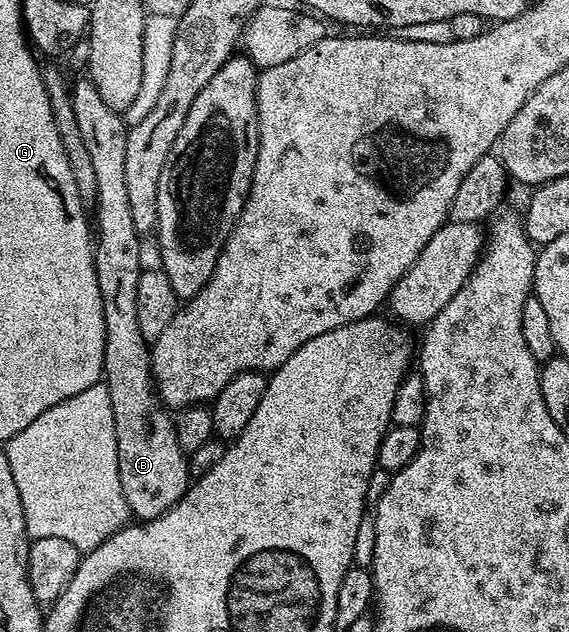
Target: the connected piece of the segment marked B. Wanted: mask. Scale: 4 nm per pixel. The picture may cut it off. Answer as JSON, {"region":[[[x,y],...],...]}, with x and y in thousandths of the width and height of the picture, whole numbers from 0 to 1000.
{"region":[[[144,127],[144,130],[134,131],[130,128],[125,147],[132,171],[132,191],[139,196],[139,210],[146,214],[146,228],[153,228],[160,261],[167,264],[167,291],[170,293],[167,343],[170,343],[170,351],[167,345],[163,416],[174,443],[174,462],[181,475],[181,513],[185,514],[181,603],[195,620],[195,652],[202,652],[202,696],[209,715],[209,766],[216,766],[216,785],[227,799],[228,815],[250,826],[264,826],[292,813],[325,783],[336,767],[336,752],[332,726],[322,715],[322,709],[315,709],[315,690],[308,690],[304,661],[299,650],[278,630],[276,612],[269,609],[269,584],[262,570],[264,543],[255,540],[251,525],[244,525],[241,451],[251,426],[251,416],[248,416],[251,377],[243,370],[237,353],[230,350],[230,328],[223,318],[220,250],[227,209],[221,188],[185,163],[163,130]]]}

